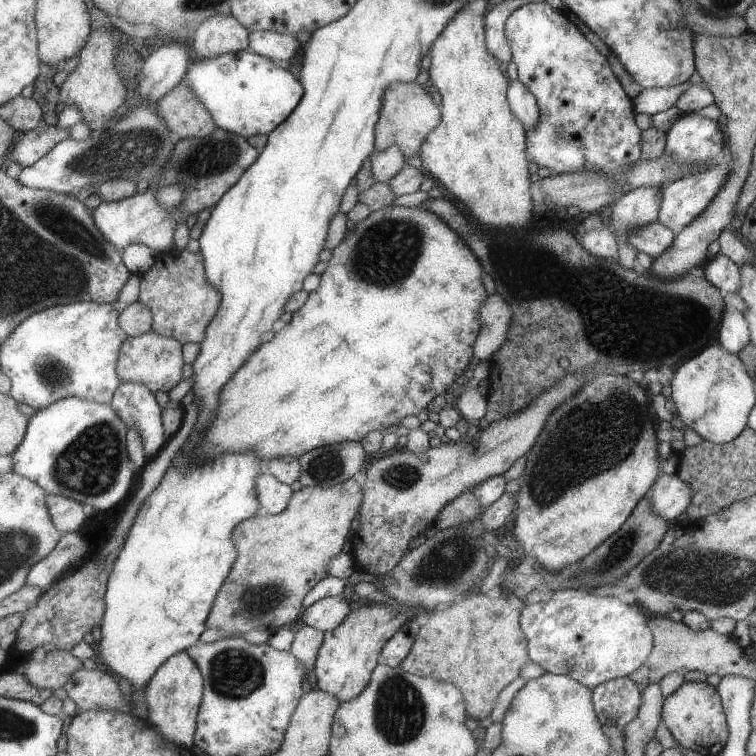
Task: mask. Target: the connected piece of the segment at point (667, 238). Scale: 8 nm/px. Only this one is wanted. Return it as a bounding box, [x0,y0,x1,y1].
[625,224,676,258]

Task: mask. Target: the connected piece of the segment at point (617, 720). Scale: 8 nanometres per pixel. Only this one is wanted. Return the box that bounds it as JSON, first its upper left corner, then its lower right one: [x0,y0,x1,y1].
[592,678,642,728]

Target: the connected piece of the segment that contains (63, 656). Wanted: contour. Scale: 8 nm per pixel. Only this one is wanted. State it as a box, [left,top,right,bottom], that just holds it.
[23,649,82,689]

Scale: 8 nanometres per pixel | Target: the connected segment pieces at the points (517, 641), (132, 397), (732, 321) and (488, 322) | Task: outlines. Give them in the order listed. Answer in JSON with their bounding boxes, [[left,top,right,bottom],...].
[[399,592,527,723],[109,381,167,456],[717,309,750,355],[473,294,511,361]]

